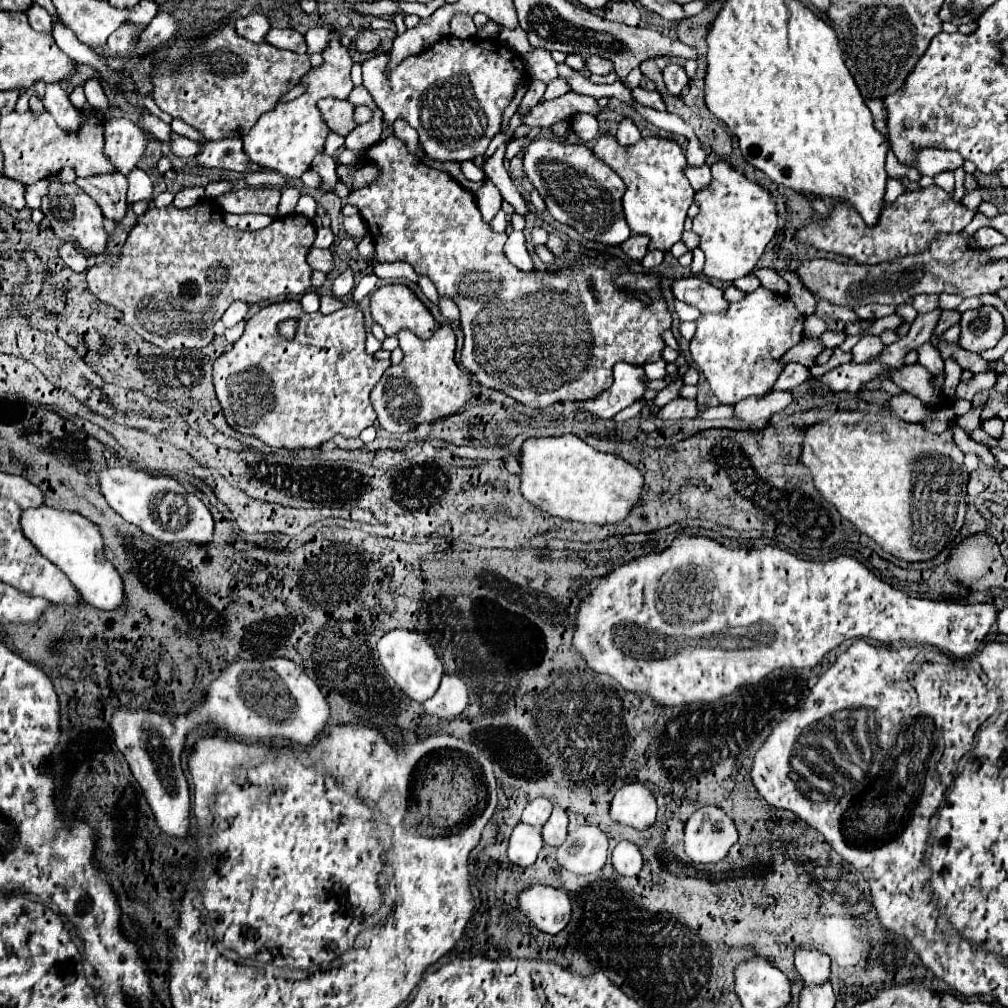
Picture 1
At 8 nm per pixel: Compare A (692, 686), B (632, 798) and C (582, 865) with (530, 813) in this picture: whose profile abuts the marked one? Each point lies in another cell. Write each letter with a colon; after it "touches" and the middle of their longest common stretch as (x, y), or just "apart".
A: apart
B: apart
C: apart

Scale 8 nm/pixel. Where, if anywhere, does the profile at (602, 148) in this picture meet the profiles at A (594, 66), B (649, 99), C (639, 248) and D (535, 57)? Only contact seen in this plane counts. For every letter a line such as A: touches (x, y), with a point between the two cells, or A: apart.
A: apart
B: apart
C: touches (645, 236)
D: apart

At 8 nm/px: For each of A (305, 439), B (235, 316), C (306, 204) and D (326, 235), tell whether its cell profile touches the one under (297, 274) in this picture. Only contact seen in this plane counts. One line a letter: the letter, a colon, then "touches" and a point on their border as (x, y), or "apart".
A: touches (285, 297)
B: touches (229, 305)
C: touches (303, 215)
D: touches (314, 238)

